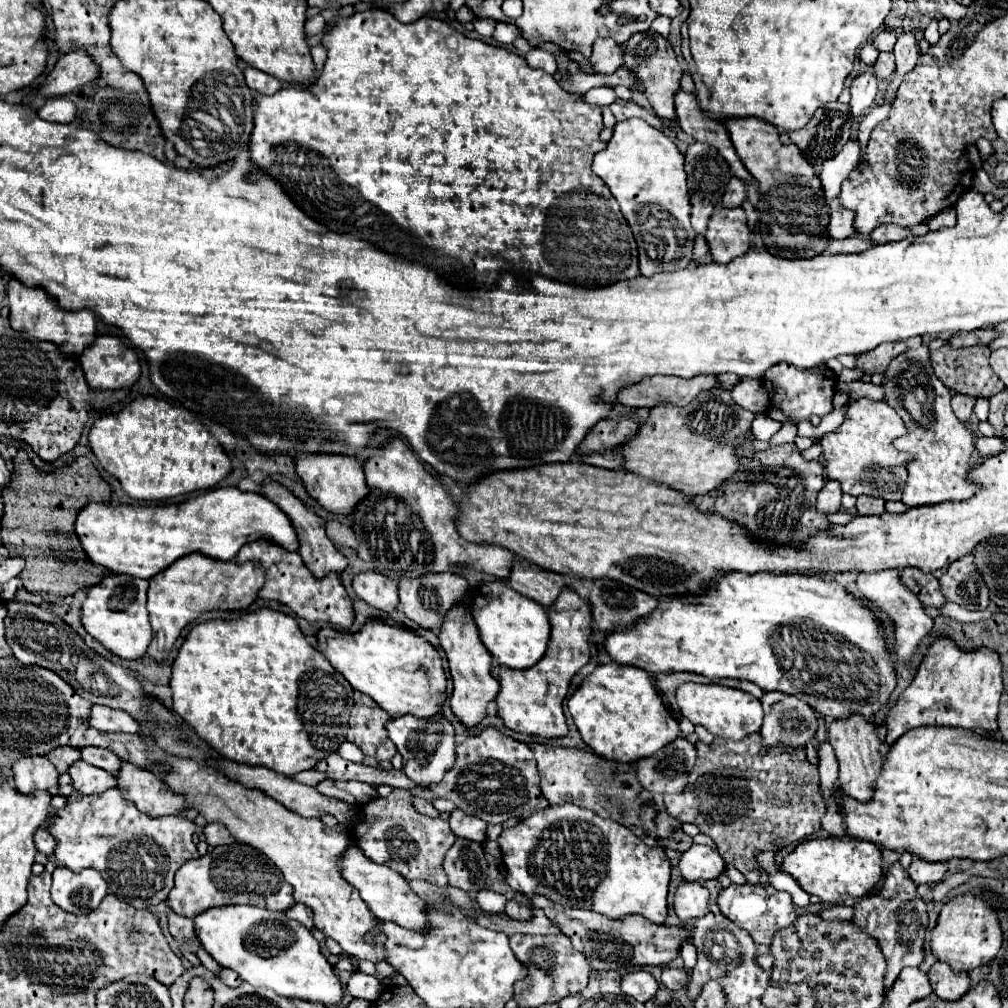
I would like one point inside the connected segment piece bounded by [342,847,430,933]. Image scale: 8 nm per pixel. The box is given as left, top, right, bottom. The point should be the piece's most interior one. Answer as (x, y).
(388, 896)

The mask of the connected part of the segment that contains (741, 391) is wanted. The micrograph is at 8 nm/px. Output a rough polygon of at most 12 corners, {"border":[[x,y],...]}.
{"border":[[758,379],[734,385],[732,399],[746,411],[764,413],[768,393]]}

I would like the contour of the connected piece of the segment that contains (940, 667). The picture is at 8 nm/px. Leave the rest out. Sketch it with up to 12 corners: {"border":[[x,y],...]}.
{"border":[[936,639],[886,713],[886,745],[914,727],[998,731],[994,651]]}

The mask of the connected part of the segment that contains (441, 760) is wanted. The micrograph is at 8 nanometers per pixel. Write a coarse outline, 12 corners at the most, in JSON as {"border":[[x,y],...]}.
{"border":[[442,717],[392,719],[402,771],[420,787],[454,763],[454,727]]}

